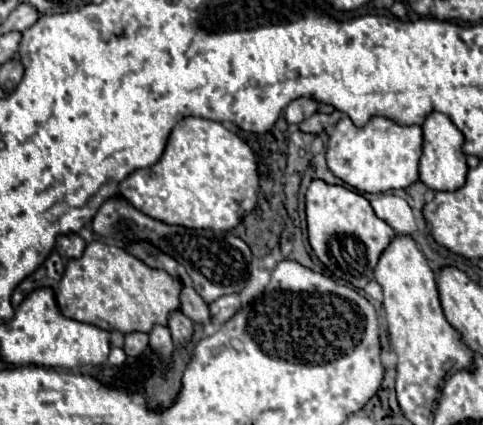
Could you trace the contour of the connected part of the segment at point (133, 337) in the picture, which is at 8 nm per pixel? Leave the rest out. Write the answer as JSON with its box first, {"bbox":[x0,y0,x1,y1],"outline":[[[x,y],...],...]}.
{"bbox":[124,332,148,356],"outline":[[[130,332],[124,334],[124,352],[126,356],[140,356],[148,346],[148,334],[144,332]]]}

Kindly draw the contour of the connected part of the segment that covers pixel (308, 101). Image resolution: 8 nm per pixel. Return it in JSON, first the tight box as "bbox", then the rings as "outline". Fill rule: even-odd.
{"bbox":[284,98,318,124],"outline":[[[296,98],[294,102],[290,102],[290,106],[286,106],[284,114],[288,124],[298,124],[304,118],[312,116],[318,110],[318,102],[314,98]]]}

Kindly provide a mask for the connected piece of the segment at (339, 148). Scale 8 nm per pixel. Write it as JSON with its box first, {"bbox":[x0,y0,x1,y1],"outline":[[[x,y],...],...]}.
{"bbox":[326,116,422,192],"outline":[[[342,116],[332,128],[326,146],[326,164],[330,172],[346,182],[348,186],[356,188],[358,192],[388,192],[398,188],[408,188],[418,180],[418,160],[422,156],[422,128],[420,126],[400,126],[390,118],[372,118],[366,126],[358,128],[352,124],[348,116]]]}

